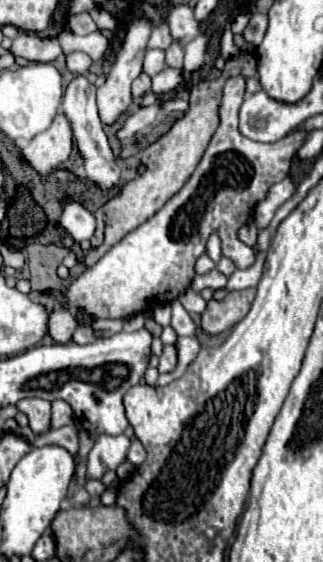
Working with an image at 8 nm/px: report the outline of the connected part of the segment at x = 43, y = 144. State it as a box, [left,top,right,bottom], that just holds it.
[22,113,74,175]

